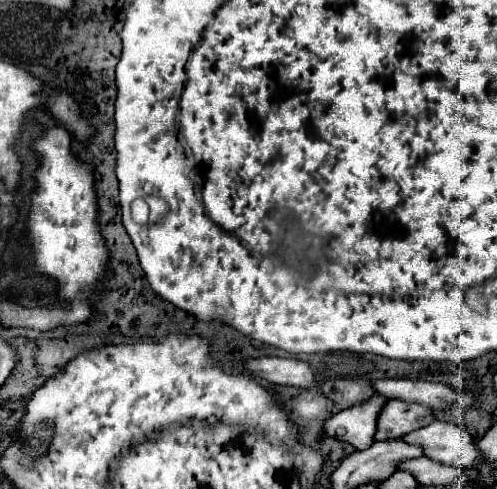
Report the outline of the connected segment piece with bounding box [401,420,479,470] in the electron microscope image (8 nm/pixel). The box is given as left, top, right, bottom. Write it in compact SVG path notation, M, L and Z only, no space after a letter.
M435 420L429 426L403 436L401 440L421 446L423 456L447 466L465 470L479 464L479 452L475 452L471 434L451 422Z

